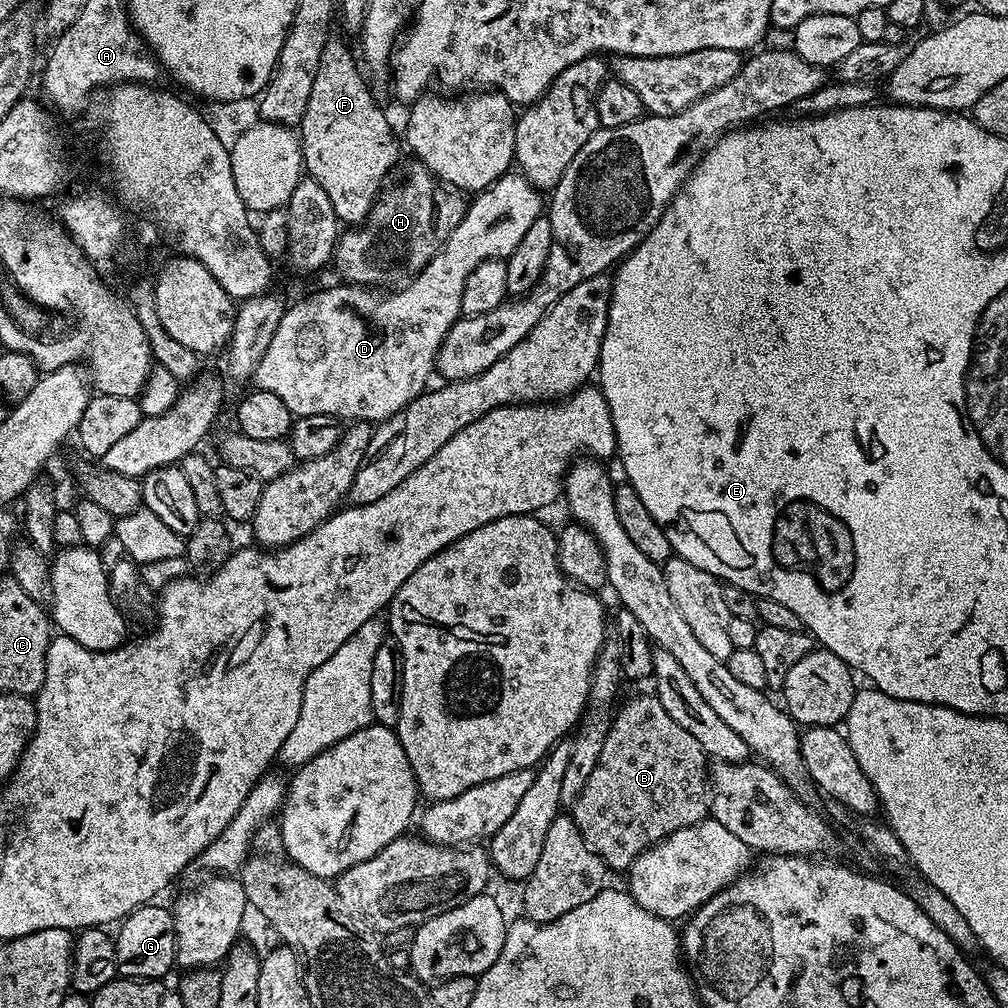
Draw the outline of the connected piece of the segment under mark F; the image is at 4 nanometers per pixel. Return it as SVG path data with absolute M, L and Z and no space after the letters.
M329 38L322 46L322 62L318 62L318 74L314 74L314 90L310 90L310 102L306 102L306 114L302 114L298 125L303 167L307 175L322 190L326 190L326 198L330 198L330 206L334 206L337 221L344 226L360 226L368 219L382 189L388 171L396 164L402 152L402 144L392 133L392 124L388 116L376 105L364 76L360 73L361 65L352 57L348 44L344 40Z

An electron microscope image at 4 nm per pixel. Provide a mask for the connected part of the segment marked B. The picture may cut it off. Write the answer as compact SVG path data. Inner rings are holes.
M655 694L636 696L611 717L601 757L590 774L570 815L582 838L603 858L605 865L623 873L632 867L638 856L664 837L684 827L694 826L710 812L710 760L694 734L682 730Z

